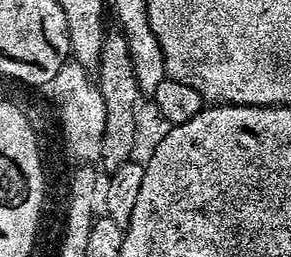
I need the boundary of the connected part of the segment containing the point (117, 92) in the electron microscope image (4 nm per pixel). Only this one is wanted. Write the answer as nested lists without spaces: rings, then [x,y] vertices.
[[[119,29],[108,30],[106,39],[102,42],[97,84],[105,101],[105,129],[98,162],[100,168],[110,175],[122,164],[130,162],[133,143],[135,143],[135,111],[143,99],[140,86],[137,85],[137,73],[133,68],[127,36]]]

